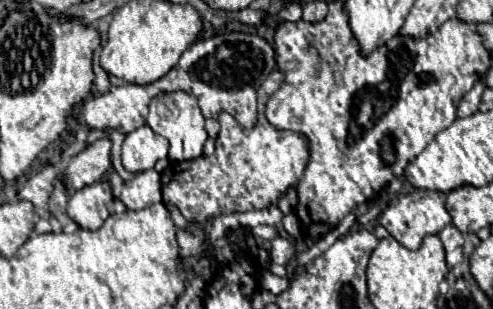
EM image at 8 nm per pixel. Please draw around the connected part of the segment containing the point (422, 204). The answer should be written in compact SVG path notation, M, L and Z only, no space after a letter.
M415 190L415 192L393 197L379 216L380 224L409 250L417 250L425 238L425 234L439 234L447 224L451 224L451 216L445 210L443 198L435 190Z

